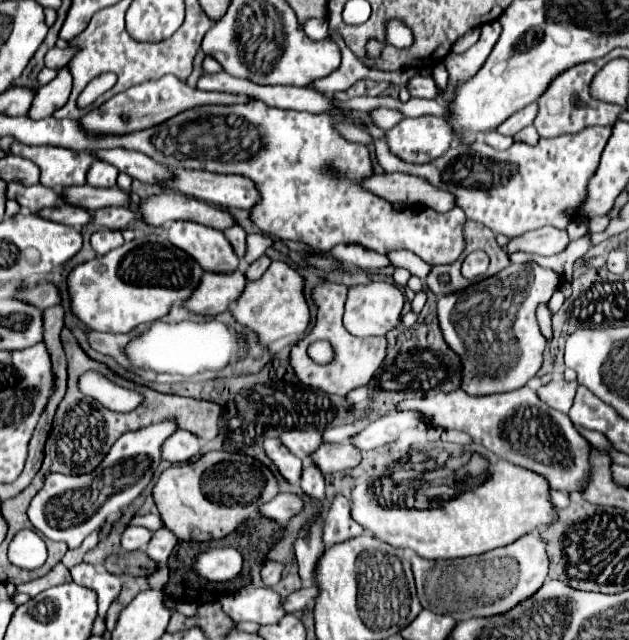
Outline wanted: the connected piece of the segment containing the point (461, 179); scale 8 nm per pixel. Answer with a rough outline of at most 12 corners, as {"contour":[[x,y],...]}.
{"contour":[[609,126],[513,142],[453,144],[385,172],[451,192],[467,218],[517,238],[567,228]]}

